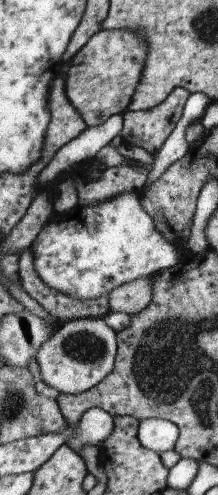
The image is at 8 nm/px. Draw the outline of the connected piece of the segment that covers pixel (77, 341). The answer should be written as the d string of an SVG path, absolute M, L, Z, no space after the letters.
M88 317L81 319L72 319L59 324L55 333L46 341L36 353L36 362L40 368L42 381L48 386L55 388L60 394L77 395L81 392L90 390L99 382L102 382L115 365L115 356L117 354L117 332L112 330L106 321L100 317Z

